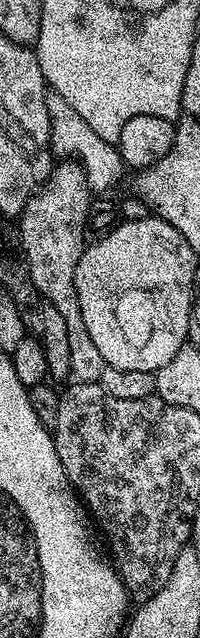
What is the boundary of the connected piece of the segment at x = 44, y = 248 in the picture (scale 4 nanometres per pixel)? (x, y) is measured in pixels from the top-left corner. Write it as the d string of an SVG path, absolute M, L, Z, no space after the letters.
M64 159L53 168L48 180L32 194L18 218L18 248L30 267L30 279L34 279L34 287L40 292L41 298L55 307L62 319L66 319L73 382L99 382L105 366L98 347L94 347L90 339L90 331L86 331L75 287L78 259L82 259L86 248L84 228L88 229L90 225L88 212L91 211L93 200L94 194L86 183L86 175L79 161Z

